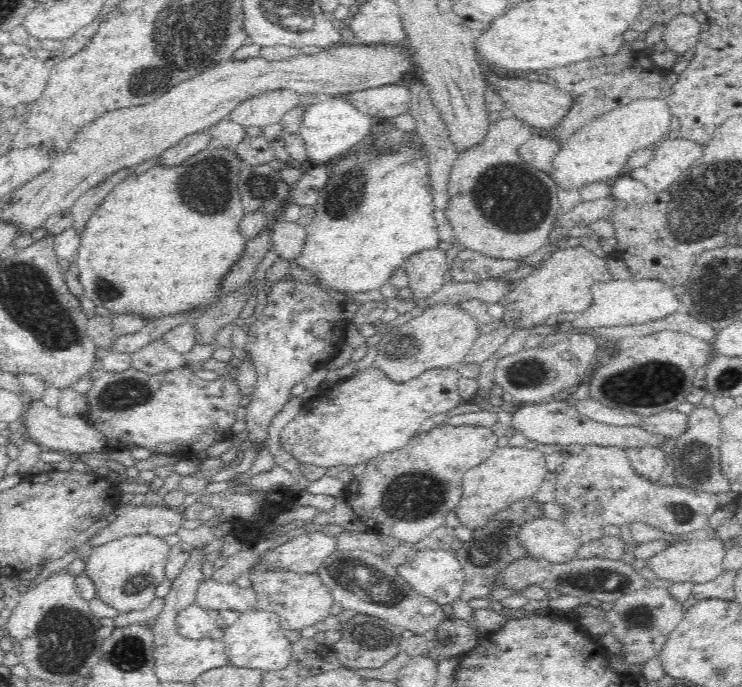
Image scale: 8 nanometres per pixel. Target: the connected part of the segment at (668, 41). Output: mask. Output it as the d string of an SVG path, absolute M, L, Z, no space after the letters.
M678 13L664 25L663 40L667 48L677 55L695 48L700 36L700 22L693 15Z

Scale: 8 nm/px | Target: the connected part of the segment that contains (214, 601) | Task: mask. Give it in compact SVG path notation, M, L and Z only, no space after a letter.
M211 577L200 581L195 603L213 614L222 610L245 613L257 608L258 596L252 587L240 587L235 582L222 583Z

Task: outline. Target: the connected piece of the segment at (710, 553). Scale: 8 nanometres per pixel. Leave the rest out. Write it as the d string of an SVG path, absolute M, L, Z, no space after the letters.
M697 535L689 541L671 543L663 551L651 556L647 560L646 566L656 574L657 579L671 580L673 583L692 581L695 584L704 584L722 574L722 570L724 570L722 560L724 560L726 550L724 541Z

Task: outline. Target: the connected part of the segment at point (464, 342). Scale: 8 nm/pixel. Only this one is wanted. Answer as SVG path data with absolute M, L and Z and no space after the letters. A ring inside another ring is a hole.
M458 303L458 304L435 304L435 305L427 306L424 309L424 311L422 312L422 314L420 314L420 316L416 316L415 318L413 318L410 321L400 325L399 327L393 328L389 333L387 333L387 332L384 333L383 339L377 345L377 355L375 357L374 366L382 369L382 371L384 371L384 373L386 373L386 375L388 375L388 377L390 377L390 379L392 379L392 380L394 380L396 382L406 382L406 381L412 380L413 378L416 378L419 374L422 374L425 370L430 370L430 369L435 369L435 368L456 367L460 362L462 362L462 360L464 360L464 357L469 353L469 350L473 347L473 344L475 343L475 340L480 335L481 331L479 329L479 326L480 326L480 323L478 321L476 321L476 319L474 319L474 317L472 317L472 315L470 315L470 313L466 312L466 310L464 310L464 307L460 307L460 303ZM396 336L408 336L408 338L414 338L414 346L412 346L412 348L410 348L410 350L408 350L408 354L410 354L410 356L398 356L398 358L396 358L396 356L394 356L394 352L396 352L396 348L394 348L394 346L396 346L396 344L398 344L398 342L396 342Z

